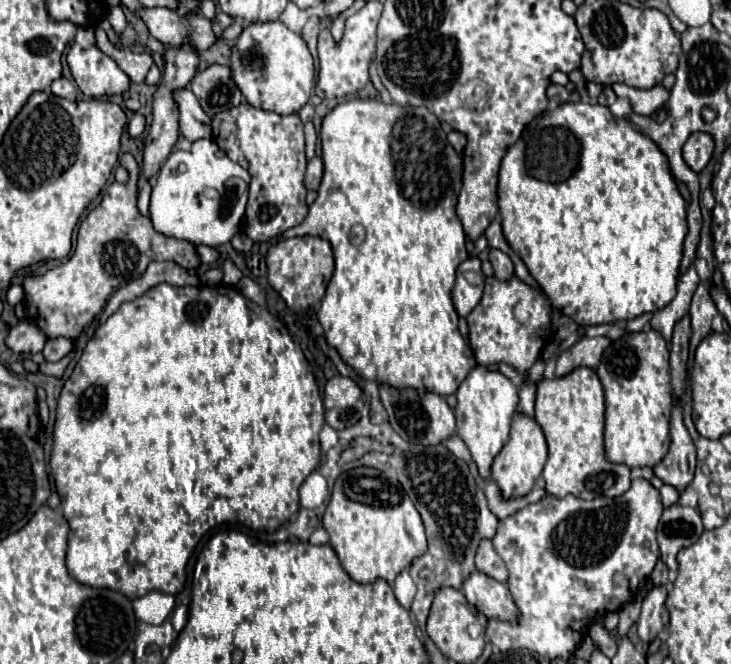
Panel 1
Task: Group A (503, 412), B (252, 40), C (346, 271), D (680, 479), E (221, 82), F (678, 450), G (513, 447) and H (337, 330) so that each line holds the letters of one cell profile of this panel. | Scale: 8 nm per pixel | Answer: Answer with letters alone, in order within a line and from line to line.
A
B
C H
D F
E
G

